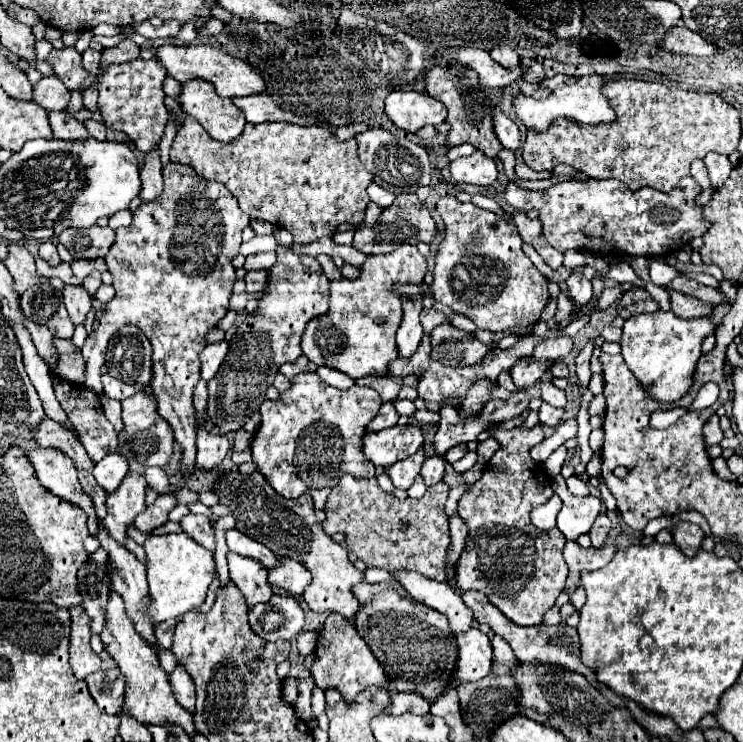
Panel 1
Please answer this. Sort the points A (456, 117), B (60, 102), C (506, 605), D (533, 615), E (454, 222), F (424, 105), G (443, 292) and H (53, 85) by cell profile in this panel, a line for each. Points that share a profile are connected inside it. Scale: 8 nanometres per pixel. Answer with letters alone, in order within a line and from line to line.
A
B H
C D
E G
F

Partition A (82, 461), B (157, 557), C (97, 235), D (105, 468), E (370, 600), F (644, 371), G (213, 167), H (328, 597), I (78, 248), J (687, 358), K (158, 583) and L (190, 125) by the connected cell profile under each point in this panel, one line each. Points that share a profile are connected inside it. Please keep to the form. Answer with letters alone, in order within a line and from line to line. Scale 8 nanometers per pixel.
A
B K
C I
D
E
F J
G L
H

